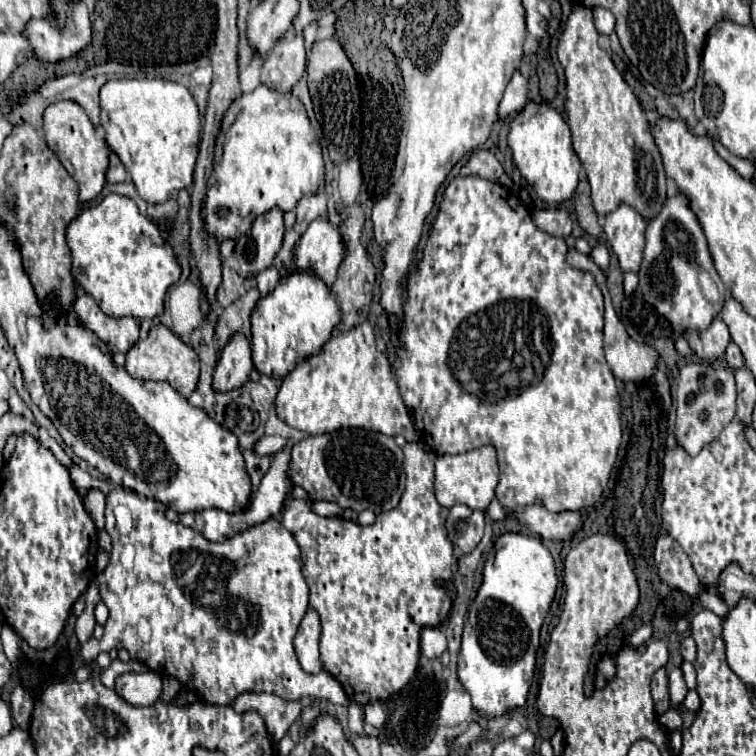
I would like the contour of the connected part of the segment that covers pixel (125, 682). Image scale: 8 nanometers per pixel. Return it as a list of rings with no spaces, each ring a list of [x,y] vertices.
[[[126,673],[116,679],[116,691],[132,705],[154,705],[162,693],[162,679],[156,673]]]

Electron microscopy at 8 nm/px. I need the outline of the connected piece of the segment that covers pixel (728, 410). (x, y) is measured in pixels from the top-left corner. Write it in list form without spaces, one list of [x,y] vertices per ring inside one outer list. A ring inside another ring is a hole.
[[[686,363],[678,377],[678,415],[674,435],[678,445],[694,457],[700,449],[720,435],[720,431],[734,419],[736,413],[736,385],[734,373],[722,363]]]

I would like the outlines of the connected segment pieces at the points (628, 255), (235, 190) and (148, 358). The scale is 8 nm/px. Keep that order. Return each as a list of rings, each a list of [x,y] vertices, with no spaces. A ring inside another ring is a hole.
[[[620,205],[616,211],[606,215],[604,233],[612,251],[618,257],[622,271],[638,271],[644,251],[644,229],[646,221],[628,205]]]
[[[258,85],[252,93],[238,97],[240,111],[228,129],[222,153],[214,159],[214,167],[206,185],[206,197],[202,203],[204,229],[218,243],[226,239],[238,239],[248,233],[256,215],[280,207],[282,211],[292,211],[302,195],[312,195],[324,183],[324,161],[322,149],[308,121],[304,105],[292,93],[270,91],[266,85]]]
[[[154,325],[148,331],[146,339],[140,339],[128,353],[126,353],[126,369],[136,379],[150,379],[150,381],[168,381],[182,397],[190,397],[196,389],[200,363],[198,353],[186,345],[180,337],[176,337],[168,327]]]

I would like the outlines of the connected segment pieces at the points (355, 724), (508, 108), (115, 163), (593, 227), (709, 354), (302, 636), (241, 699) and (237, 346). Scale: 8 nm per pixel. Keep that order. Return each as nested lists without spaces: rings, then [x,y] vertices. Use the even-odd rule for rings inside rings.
[[[356,703],[348,705],[348,719],[350,719],[350,731],[362,735],[364,733],[364,717],[362,717],[362,707]]]
[[[515,71],[511,77],[510,85],[506,87],[506,93],[502,97],[498,115],[508,117],[512,113],[518,113],[524,109],[528,101],[528,81],[519,71]]]
[[[110,153],[110,165],[108,165],[108,171],[106,171],[106,181],[108,183],[122,183],[126,179],[126,169],[124,165],[120,163],[118,155],[116,153]]]
[[[584,177],[580,179],[580,183],[576,187],[576,193],[574,193],[574,211],[576,211],[580,227],[586,233],[590,233],[594,237],[602,237],[602,227],[598,223],[598,217],[594,213],[592,199],[590,199],[590,185]]]
[[[716,317],[712,325],[706,331],[686,331],[686,341],[690,343],[692,351],[702,359],[702,361],[718,361],[724,355],[724,349],[730,343],[730,333],[726,323]]]
[[[310,607],[300,621],[298,633],[294,637],[294,649],[298,655],[298,661],[304,671],[308,673],[318,673],[322,671],[322,661],[318,653],[318,641],[320,641],[320,617],[318,613]]]
[[[242,693],[232,701],[232,709],[238,713],[256,711],[264,717],[264,725],[268,725],[268,733],[274,741],[280,741],[288,727],[298,719],[302,705],[298,701],[284,701],[270,693]]]
[[[234,333],[230,341],[222,349],[222,359],[214,373],[214,389],[216,391],[230,391],[238,389],[248,381],[252,365],[250,341],[244,333]]]

